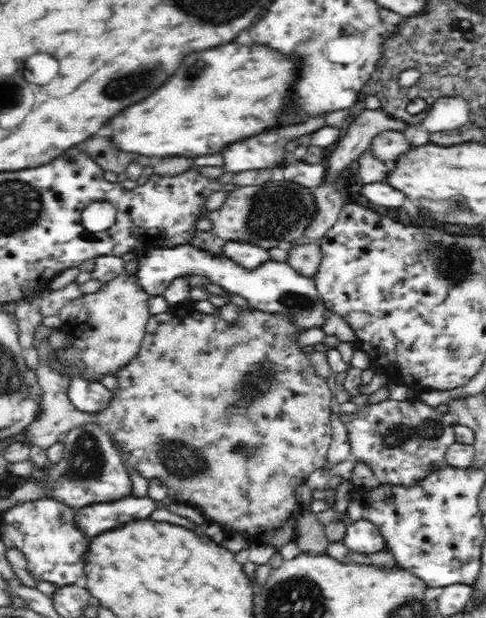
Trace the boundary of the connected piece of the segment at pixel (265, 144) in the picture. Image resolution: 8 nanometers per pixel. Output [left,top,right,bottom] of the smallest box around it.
[221,116,326,174]

